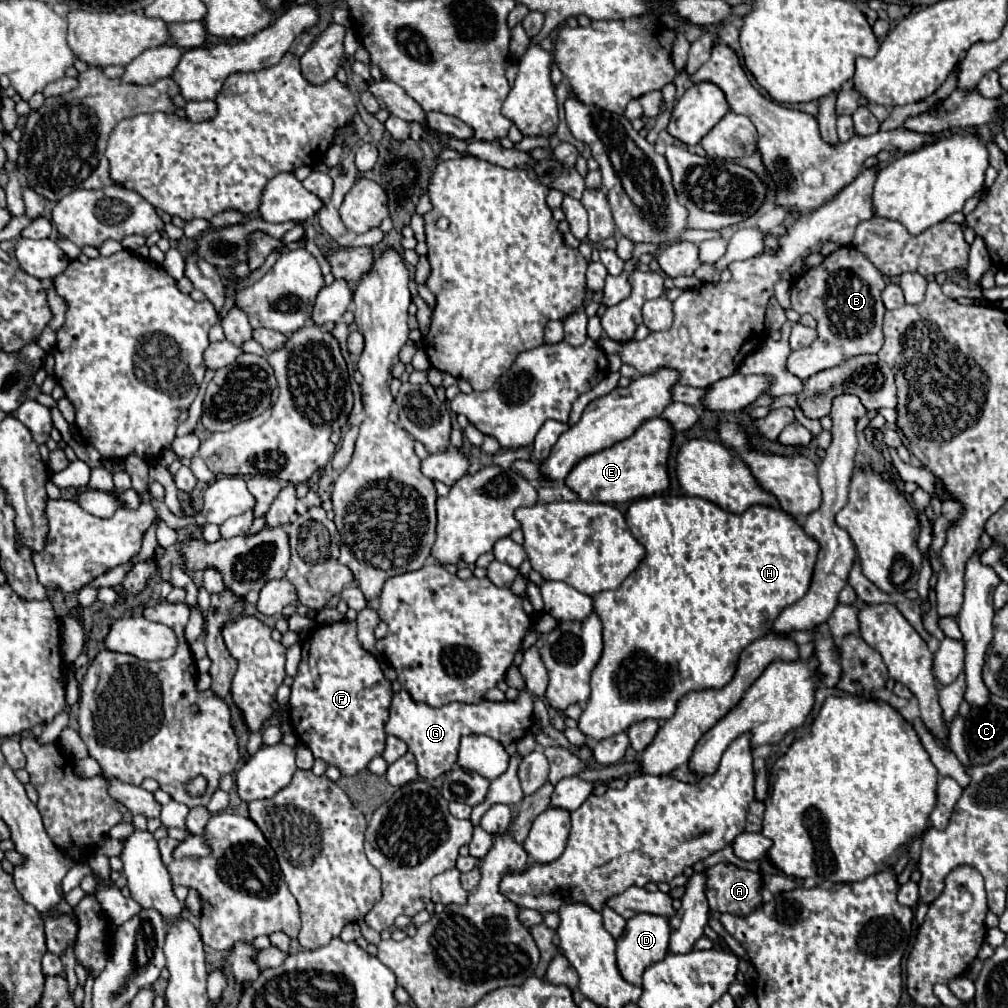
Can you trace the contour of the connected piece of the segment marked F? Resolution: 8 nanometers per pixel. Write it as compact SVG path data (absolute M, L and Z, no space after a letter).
M355 622L317 626L303 640L303 658L291 684L289 722L315 758L337 766L343 776L353 776L369 760L381 756L391 698L391 682L383 676L375 656L361 648Z

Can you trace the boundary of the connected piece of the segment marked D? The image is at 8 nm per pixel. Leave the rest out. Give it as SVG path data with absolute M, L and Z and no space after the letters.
M637 914L627 922L625 936L619 936L617 940L617 968L621 976L635 986L641 986L641 976L645 968L651 964L663 960L667 956L669 946L669 920L655 914Z

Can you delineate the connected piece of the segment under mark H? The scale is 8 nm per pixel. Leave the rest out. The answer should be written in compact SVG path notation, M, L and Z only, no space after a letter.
M651 496L651 498L641 498L635 500L629 510L627 510L627 526L631 528L633 536L645 546L645 558L637 566L633 574L625 578L625 582L617 590L605 590L599 592L595 598L595 612L601 618L603 624L603 656L601 662L597 662L593 674L591 674L591 696L587 702L587 708L581 712L577 720L577 728L591 740L605 740L609 736L615 736L619 732L625 732L631 724L643 722L647 718L671 718L675 714L675 704L693 690L707 690L707 688L723 688L731 676L735 674L739 654L743 648L747 648L753 640L763 638L769 634L775 618L781 614L783 608L795 604L801 600L811 584L813 576L813 566L819 554L819 544L815 538L811 538L803 526L797 522L797 518L785 510L771 508L771 506L761 506L755 504L743 514L731 514L721 510L717 504L705 500L705 498L695 498L695 496Z

